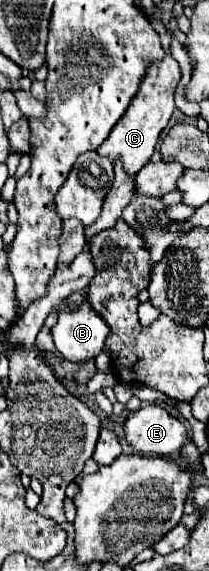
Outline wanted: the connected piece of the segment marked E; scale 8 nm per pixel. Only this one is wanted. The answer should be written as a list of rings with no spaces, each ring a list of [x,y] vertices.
[[[149,405],[125,419],[125,439],[141,455],[169,455],[187,441],[185,425],[163,407]]]

